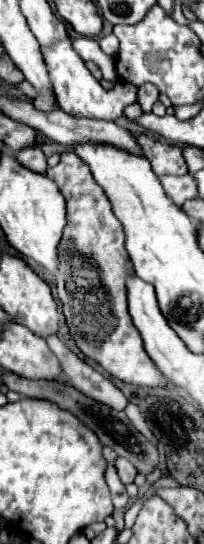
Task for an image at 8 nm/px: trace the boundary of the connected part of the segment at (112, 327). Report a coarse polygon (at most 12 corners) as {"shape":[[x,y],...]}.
{"shape":[[88,166],[66,198],[56,286],[76,346],[108,374],[168,386],[126,306],[124,230]]}

